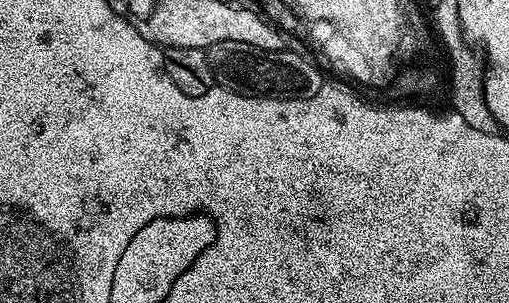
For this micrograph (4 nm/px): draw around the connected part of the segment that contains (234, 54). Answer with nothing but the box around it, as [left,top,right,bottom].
[205,40,324,98]

